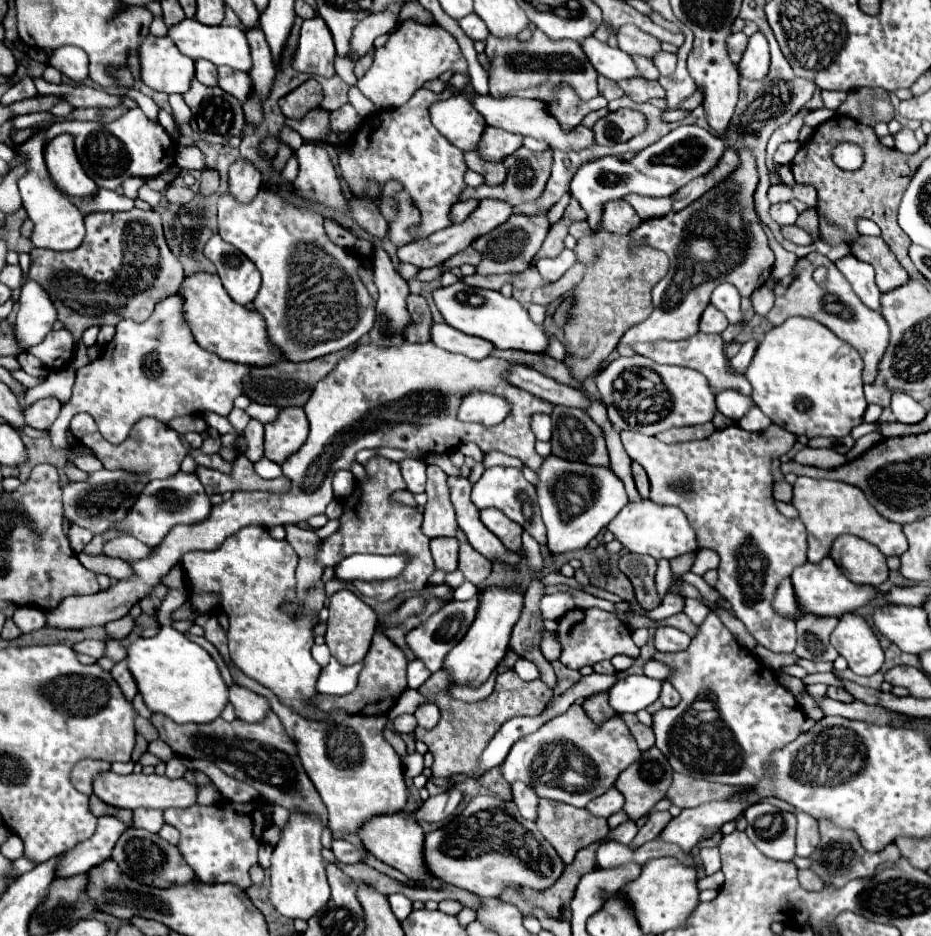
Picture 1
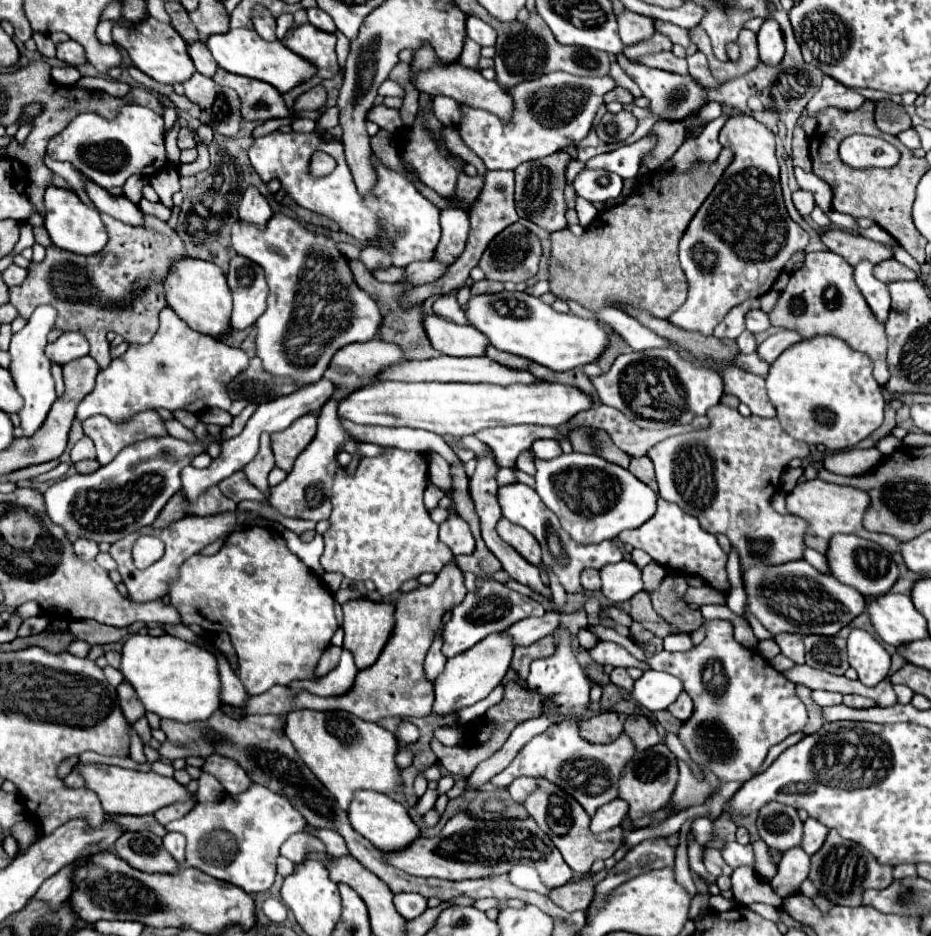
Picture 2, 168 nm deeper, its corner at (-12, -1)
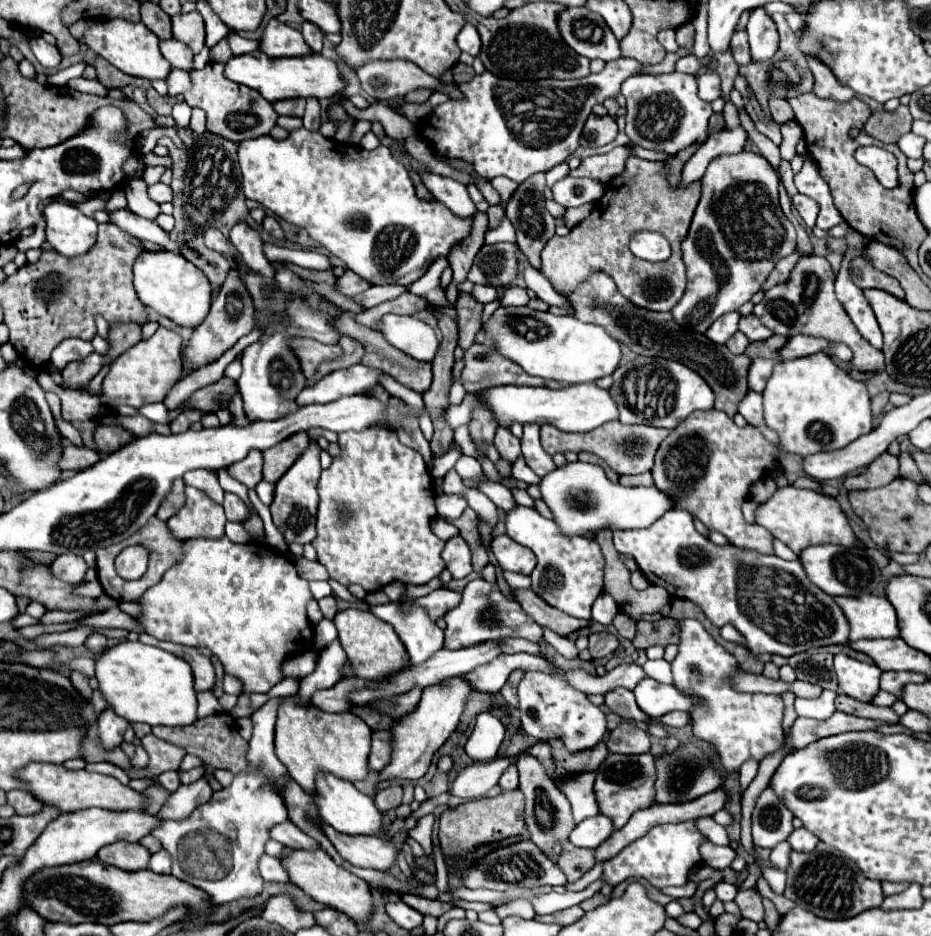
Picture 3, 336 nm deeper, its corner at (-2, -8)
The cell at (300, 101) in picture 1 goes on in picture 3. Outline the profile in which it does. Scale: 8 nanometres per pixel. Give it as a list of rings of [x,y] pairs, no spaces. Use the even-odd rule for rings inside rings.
[[[284,99],[284,101],[276,101],[272,103],[274,111],[278,115],[292,115],[292,117],[302,117],[304,115],[304,105],[306,99]]]

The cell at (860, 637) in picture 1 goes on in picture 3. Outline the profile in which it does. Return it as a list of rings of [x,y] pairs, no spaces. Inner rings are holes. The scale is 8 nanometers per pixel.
[[[840,653],[834,657],[834,669],[838,675],[840,691],[854,699],[870,703],[872,697],[880,691],[882,671],[872,663],[862,663]]]

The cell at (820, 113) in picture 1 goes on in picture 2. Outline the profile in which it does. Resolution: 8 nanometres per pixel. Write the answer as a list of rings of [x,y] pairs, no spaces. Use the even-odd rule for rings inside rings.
[[[824,76],[822,88],[814,94],[814,98],[806,106],[806,110],[812,118],[816,118],[816,114],[820,114],[822,110],[828,110],[828,106],[836,106],[838,110],[852,112],[852,110],[858,110],[862,106],[862,102],[864,102],[864,98],[860,94],[842,86],[834,78]]]

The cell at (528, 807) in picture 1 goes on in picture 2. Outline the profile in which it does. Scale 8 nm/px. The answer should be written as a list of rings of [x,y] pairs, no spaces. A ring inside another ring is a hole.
[[[522,776],[522,778],[516,778],[516,780],[508,786],[508,792],[510,792],[510,796],[512,796],[518,804],[524,804],[526,798],[528,798],[536,788],[538,788],[538,782],[536,782],[534,778]]]

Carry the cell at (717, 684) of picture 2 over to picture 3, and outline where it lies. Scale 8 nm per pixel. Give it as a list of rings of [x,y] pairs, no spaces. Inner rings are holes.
[[[680,619],[678,655],[672,661],[674,687],[696,699],[692,711],[694,735],[708,741],[720,753],[726,771],[736,771],[748,757],[762,761],[766,755],[780,749],[784,743],[782,731],[782,697],[780,695],[750,695],[734,691],[726,681],[738,669],[732,653],[714,641],[714,637],[696,619]]]

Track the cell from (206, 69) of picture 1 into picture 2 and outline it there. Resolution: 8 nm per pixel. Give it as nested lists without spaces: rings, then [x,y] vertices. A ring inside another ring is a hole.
[[[194,42],[194,44],[188,46],[188,52],[190,52],[190,58],[192,58],[196,70],[200,74],[212,78],[212,74],[218,70],[218,64],[214,62],[210,50],[206,50],[206,46],[202,42]]]

